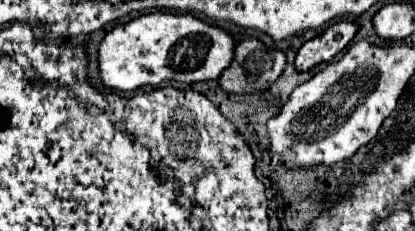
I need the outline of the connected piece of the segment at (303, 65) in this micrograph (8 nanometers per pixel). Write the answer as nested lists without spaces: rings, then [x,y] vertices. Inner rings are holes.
[[[339,22],[329,26],[323,34],[315,36],[313,40],[305,42],[295,58],[295,68],[299,72],[307,72],[317,64],[329,62],[333,56],[337,56],[355,36],[357,24],[351,22]]]

